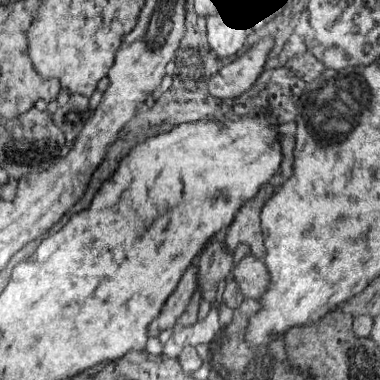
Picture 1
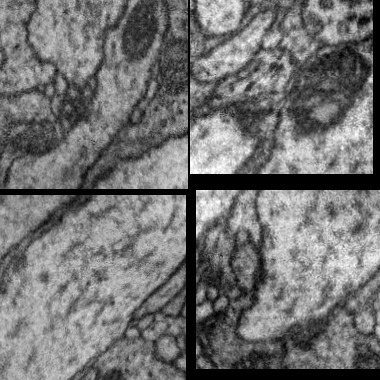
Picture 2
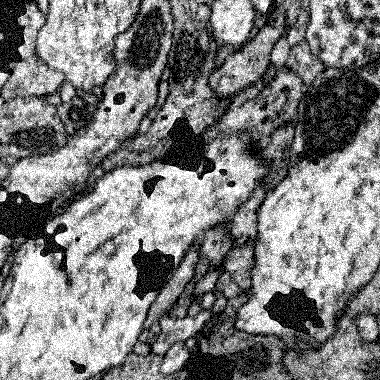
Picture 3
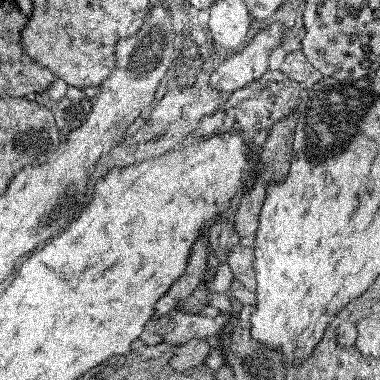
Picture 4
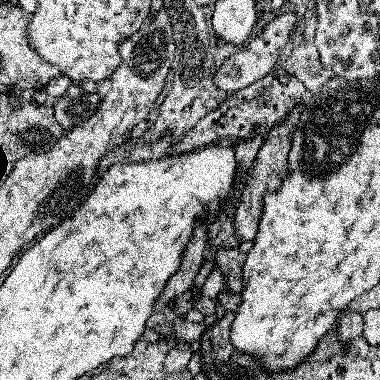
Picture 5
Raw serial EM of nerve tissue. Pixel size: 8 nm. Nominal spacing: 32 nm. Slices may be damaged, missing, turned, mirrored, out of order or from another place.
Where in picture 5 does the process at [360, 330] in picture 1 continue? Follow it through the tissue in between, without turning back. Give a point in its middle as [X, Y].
[351, 326]

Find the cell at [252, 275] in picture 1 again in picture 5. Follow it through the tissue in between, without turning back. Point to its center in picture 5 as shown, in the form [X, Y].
[230, 262]

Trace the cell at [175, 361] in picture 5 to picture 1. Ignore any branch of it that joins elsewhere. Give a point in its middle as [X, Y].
[189, 360]

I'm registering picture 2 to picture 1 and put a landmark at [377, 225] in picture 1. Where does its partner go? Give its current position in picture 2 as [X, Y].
[373, 212]

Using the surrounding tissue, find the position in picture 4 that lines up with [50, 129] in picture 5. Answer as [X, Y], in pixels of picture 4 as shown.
[49, 134]

